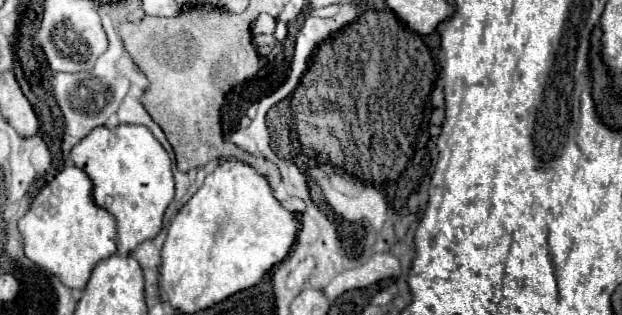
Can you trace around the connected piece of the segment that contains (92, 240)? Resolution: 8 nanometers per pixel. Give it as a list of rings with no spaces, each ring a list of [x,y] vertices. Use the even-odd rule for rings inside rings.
[[[76,165],[64,167],[52,183],[48,183],[32,201],[30,211],[18,221],[18,229],[24,235],[24,253],[38,267],[56,275],[70,289],[84,289],[94,265],[116,253],[116,219],[104,207],[96,205],[92,195],[92,179]]]

